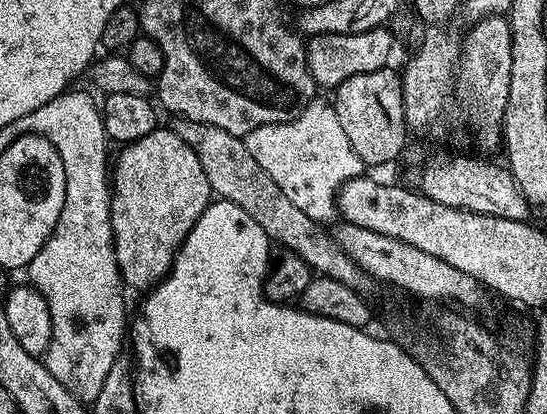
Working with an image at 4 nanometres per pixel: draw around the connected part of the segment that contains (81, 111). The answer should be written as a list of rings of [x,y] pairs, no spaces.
[[[74,89],[22,116],[22,122],[34,122],[30,134],[47,138],[60,152],[64,164],[64,208],[60,208],[60,220],[56,220],[52,236],[32,256],[28,282],[47,302],[51,317],[48,358],[54,375],[63,380],[76,378],[94,394],[104,384],[108,368],[123,353],[126,298],[122,295],[124,283],[114,256],[110,224],[112,182],[108,177],[108,158],[106,162],[108,139],[104,120],[99,103],[94,103],[84,91]]]

